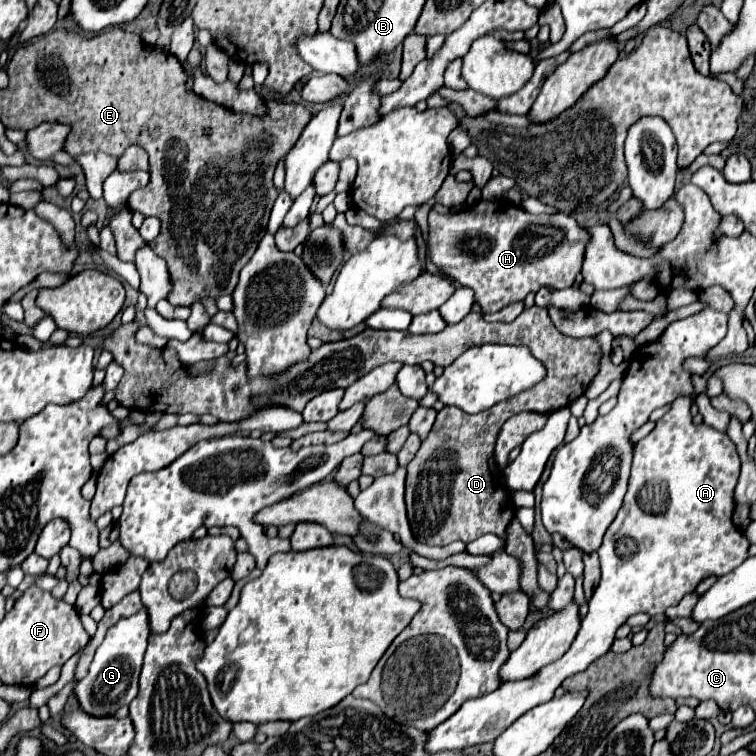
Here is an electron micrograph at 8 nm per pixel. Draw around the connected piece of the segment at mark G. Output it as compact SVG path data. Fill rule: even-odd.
M140 610L138 614L118 620L108 632L104 642L100 644L100 648L94 654L94 660L90 664L88 674L76 682L74 686L74 696L80 702L80 708L96 718L102 716L114 716L118 708L122 708L124 704L128 706L138 692L138 676L140 676L140 668L142 668L142 656L146 652L146 644L148 644L148 614L146 610Z

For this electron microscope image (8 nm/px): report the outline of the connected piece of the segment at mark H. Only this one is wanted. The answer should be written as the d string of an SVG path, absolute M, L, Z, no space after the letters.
M478 200L474 206L460 210L458 214L428 214L428 250L430 260L440 268L440 272L452 280L456 280L460 286L468 286L474 290L476 304L480 304L482 312L498 312L510 302L524 302L524 298L530 292L538 292L542 286L562 290L574 284L574 278L578 276L582 268L584 258L584 244L588 242L588 234L584 228L576 224L576 220L570 214L528 214L520 206L506 204L506 202L488 202Z

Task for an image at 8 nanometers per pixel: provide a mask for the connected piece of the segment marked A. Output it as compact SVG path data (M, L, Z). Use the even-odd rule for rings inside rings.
M686 396L678 398L672 404L670 412L662 420L658 420L654 432L650 432L634 446L634 460L624 504L616 520L608 526L604 542L598 550L602 564L602 578L598 588L594 590L594 596L588 604L590 610L584 616L582 628L570 650L562 658L544 666L540 672L536 672L526 680L504 682L498 690L464 702L456 714L452 714L444 724L436 726L430 732L430 740L426 744L428 752L464 750L468 746L476 746L482 742L494 742L516 718L520 718L534 706L552 700L556 688L568 676L586 670L594 660L604 656L614 642L614 632L630 616L638 613L650 616L662 614L668 606L676 606L686 594L692 594L694 588L708 576L720 578L732 572L748 558L750 542L732 524L732 512L736 504L734 488L740 476L740 458L736 454L736 446L724 432L718 432L712 426L694 426L690 416L690 406L692 406L690 398Z

